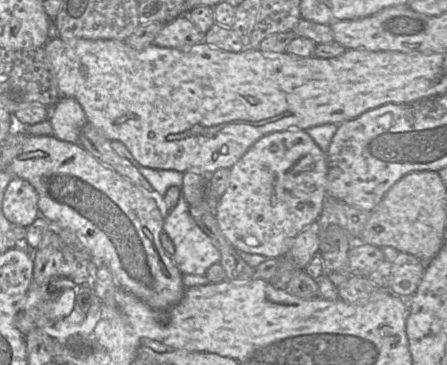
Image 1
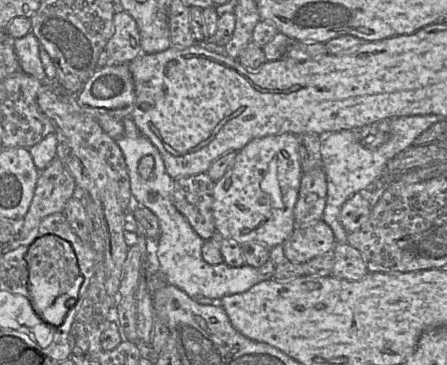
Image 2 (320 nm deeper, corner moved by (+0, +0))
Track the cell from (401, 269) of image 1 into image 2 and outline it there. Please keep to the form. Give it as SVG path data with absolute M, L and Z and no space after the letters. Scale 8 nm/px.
M336 241L331 252L335 259L331 276L349 281L359 281L369 273L361 252L348 243Z

